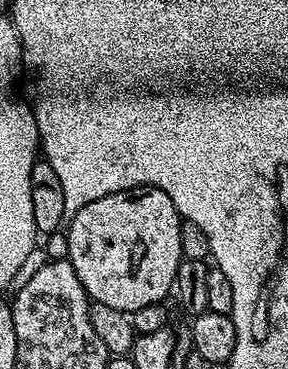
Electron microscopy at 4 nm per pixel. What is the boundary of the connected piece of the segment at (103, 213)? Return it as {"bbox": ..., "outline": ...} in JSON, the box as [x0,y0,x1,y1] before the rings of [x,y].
{"bbox":[65,186,184,312],"outline":[[[155,186],[112,192],[112,196],[100,196],[100,200],[84,204],[84,208],[77,210],[69,219],[65,235],[68,260],[76,276],[80,276],[80,284],[84,284],[86,297],[100,304],[108,304],[108,308],[127,312],[162,302],[165,294],[174,290],[178,265],[184,260],[181,250],[183,221],[180,211],[174,206],[173,197]]]}

